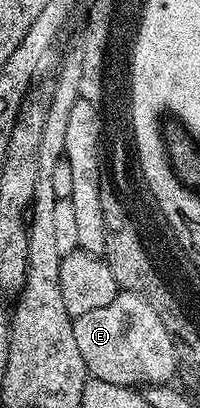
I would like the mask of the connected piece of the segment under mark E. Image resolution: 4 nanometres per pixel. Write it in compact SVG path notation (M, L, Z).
M118 292L112 303L74 318L74 334L86 372L95 381L131 387L168 385L174 381L170 375L170 369L174 369L170 337L158 325L154 309L136 297L124 297Z

